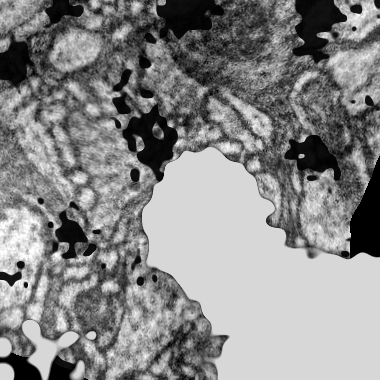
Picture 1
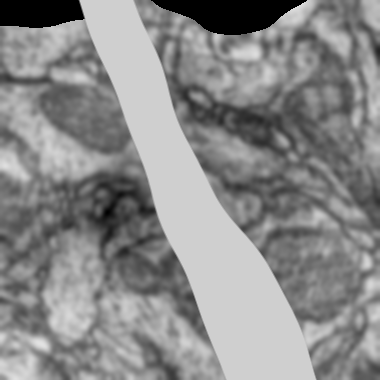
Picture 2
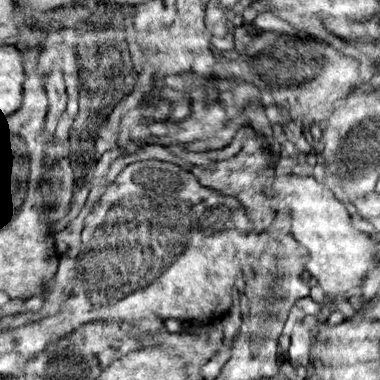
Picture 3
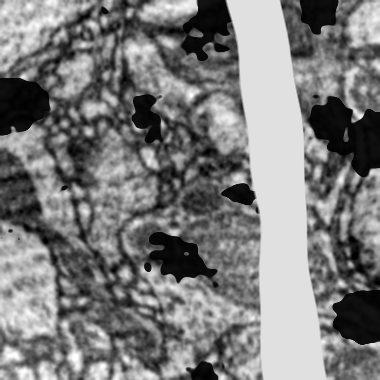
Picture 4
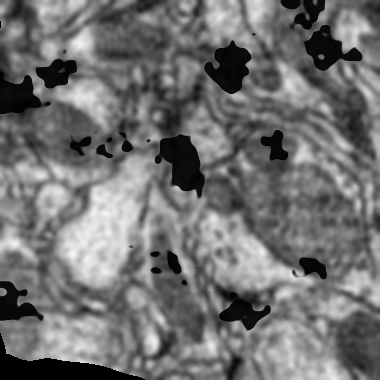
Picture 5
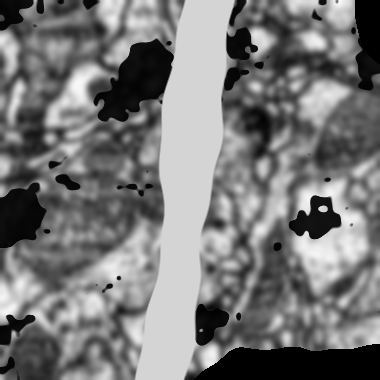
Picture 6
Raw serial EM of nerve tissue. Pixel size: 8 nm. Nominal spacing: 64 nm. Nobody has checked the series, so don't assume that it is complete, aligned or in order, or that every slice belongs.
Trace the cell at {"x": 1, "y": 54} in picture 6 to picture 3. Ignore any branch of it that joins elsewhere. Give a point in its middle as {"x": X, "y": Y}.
{"x": 59, "y": 49}

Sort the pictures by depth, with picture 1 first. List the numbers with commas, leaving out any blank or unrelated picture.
1, 4, 6, 5, 3, 2

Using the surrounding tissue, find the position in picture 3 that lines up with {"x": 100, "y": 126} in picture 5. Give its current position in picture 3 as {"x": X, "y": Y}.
{"x": 330, "y": 150}

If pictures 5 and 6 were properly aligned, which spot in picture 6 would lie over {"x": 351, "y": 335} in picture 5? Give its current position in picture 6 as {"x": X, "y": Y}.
{"x": 44, "y": 351}

